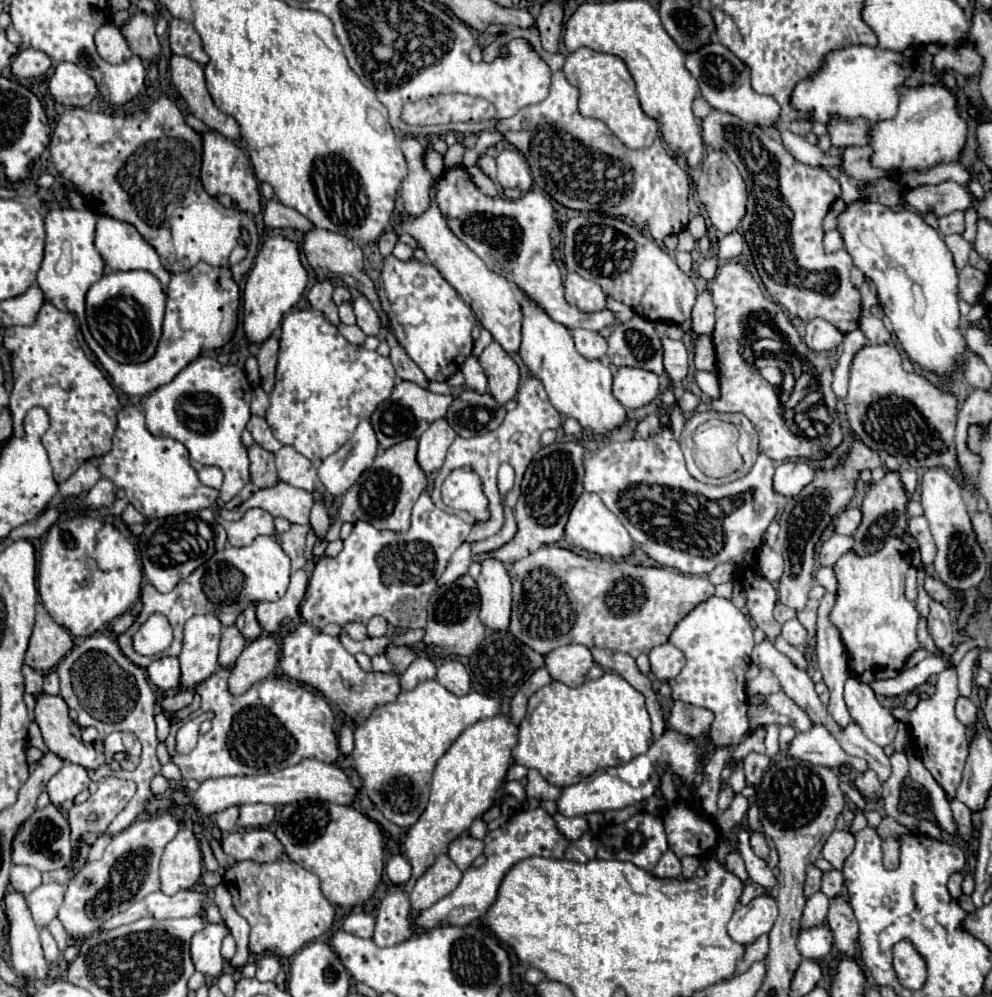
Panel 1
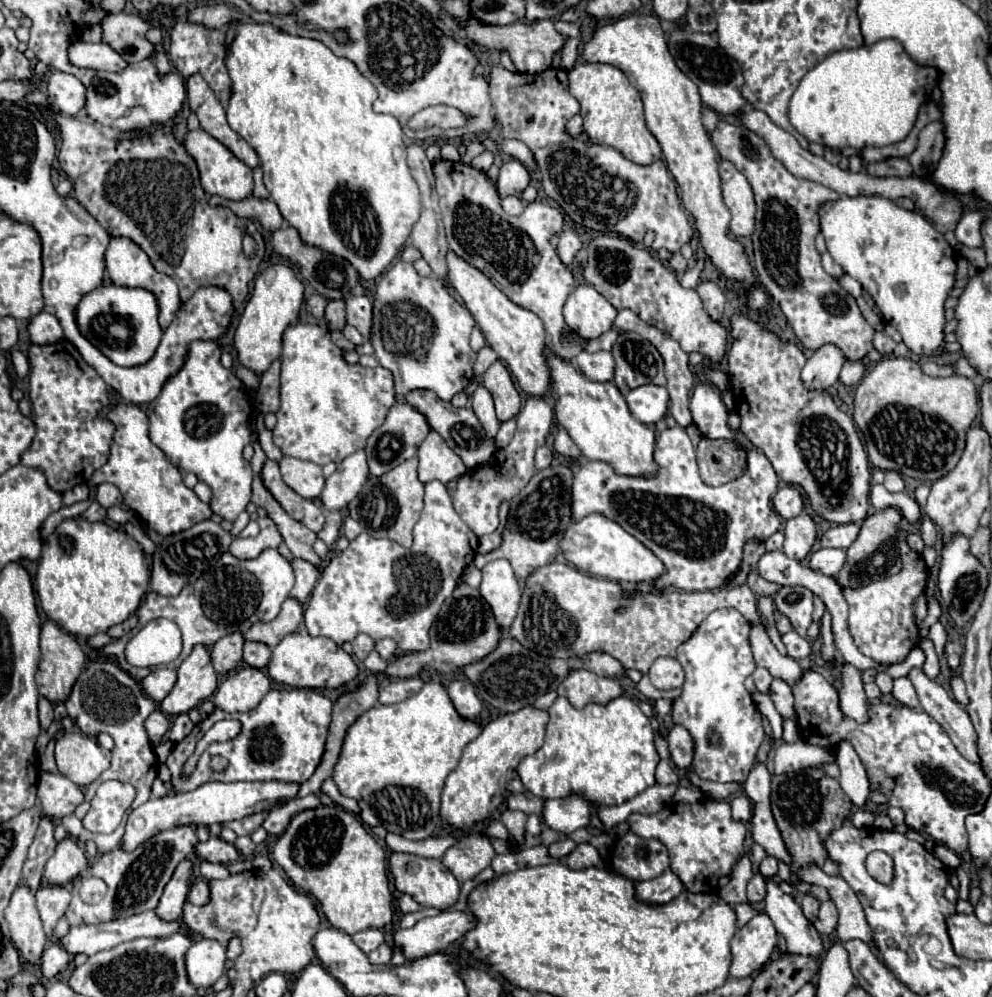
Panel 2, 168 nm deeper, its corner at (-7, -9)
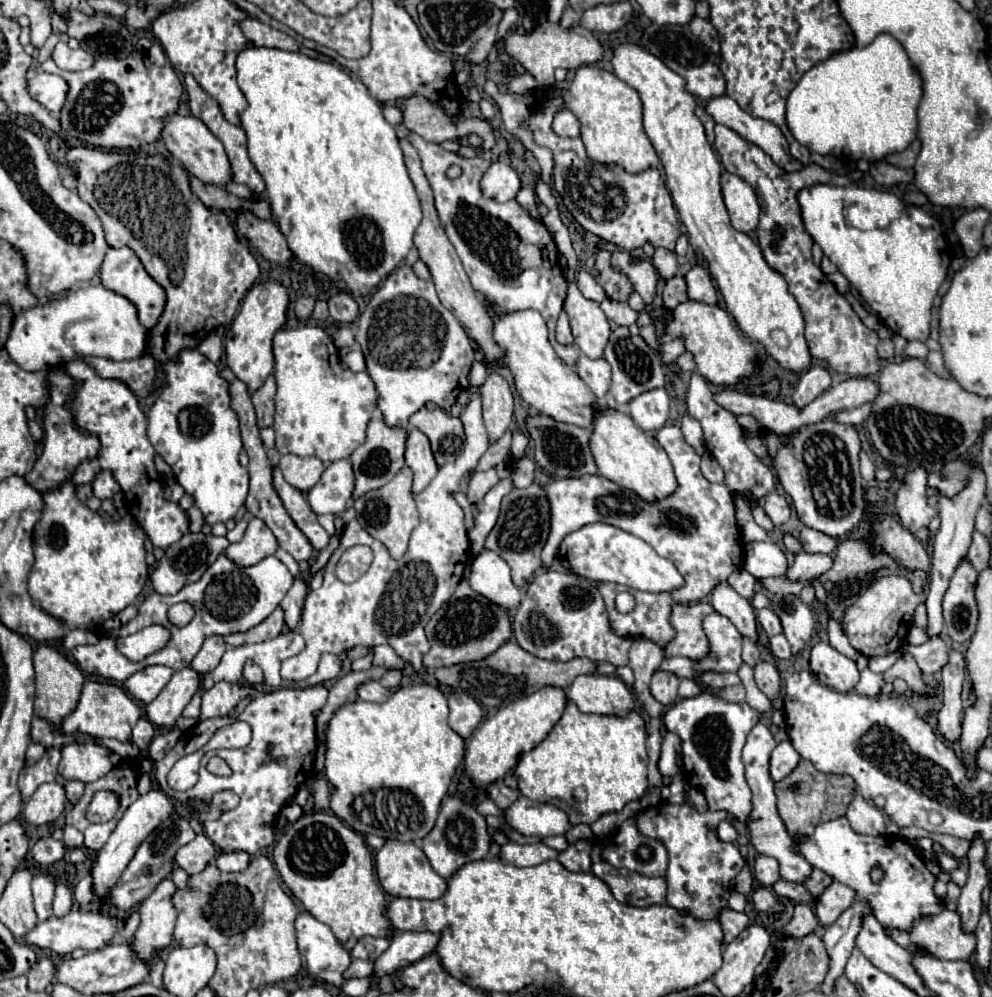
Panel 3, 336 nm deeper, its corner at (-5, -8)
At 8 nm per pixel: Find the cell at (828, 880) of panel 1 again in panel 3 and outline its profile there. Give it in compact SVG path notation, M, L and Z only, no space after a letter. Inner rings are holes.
M778 880L776 884L774 884L774 892L778 894L778 896L784 896L784 898L788 898L788 900L792 900L792 902L802 902L802 904L814 904L814 898L812 898L812 894L808 892L808 888L806 886L802 886L802 884L792 884L792 882L786 882L786 880Z

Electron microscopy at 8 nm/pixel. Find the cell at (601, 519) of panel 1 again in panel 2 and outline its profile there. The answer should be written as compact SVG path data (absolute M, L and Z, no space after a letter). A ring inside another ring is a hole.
M588 515L580 523L574 523L564 533L564 539L560 541L560 551L564 559L578 567L580 571L586 571L590 575L618 581L618 583L642 583L642 581L656 581L666 573L664 563L648 549L644 547L636 537L626 533L618 523L606 519L604 515Z

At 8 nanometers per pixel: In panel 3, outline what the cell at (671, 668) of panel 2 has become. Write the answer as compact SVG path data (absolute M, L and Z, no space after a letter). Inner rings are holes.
M656 670L654 676L652 676L650 690L652 690L652 696L658 702L662 702L664 706L670 706L676 700L678 684L680 684L680 678L676 674L664 672L664 670Z

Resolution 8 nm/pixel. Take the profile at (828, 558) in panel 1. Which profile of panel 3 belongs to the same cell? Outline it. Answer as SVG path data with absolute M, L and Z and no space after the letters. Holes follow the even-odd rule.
M800 552L796 554L794 564L788 568L786 578L788 580L810 580L814 576L822 576L832 568L834 558L830 554L808 554Z

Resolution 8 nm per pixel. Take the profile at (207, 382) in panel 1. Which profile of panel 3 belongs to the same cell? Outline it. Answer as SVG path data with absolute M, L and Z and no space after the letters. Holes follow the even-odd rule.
M198 348L184 350L184 354L180 354L180 362L164 366L164 386L148 412L148 440L152 442L158 456L162 456L162 460L174 470L174 476L184 486L184 490L194 496L194 504L202 510L210 526L232 520L244 506L248 494L248 470L238 462L242 438L236 412L230 406L228 386L230 384L220 376L218 366L210 362Z

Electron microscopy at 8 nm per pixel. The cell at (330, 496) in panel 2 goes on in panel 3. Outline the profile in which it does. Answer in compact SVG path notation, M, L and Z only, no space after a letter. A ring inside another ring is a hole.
M332 462L320 482L308 492L308 504L316 514L342 514L352 500L354 470L352 462Z

